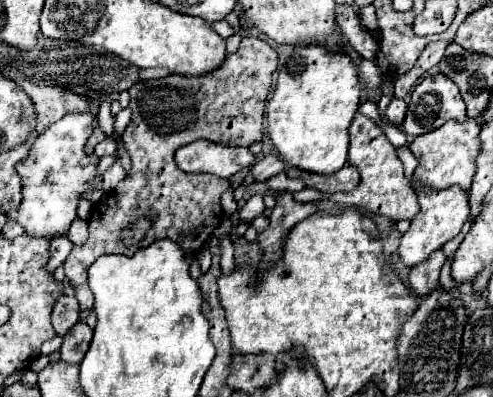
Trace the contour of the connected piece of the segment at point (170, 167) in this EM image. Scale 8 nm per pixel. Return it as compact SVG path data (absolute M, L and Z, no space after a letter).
M244 37L238 53L226 55L224 63L216 69L210 71L208 75L200 77L190 77L190 75L170 75L164 79L148 79L140 81L130 87L130 109L132 109L132 121L122 133L122 139L126 143L126 149L132 157L132 173L120 181L118 191L110 193L106 203L100 203L94 207L92 219L88 221L90 229L90 239L82 247L74 247L72 253L68 255L64 263L64 273L70 283L74 283L74 295L80 301L82 311L90 311L94 305L94 295L88 287L88 267L106 253L106 235L120 235L122 229L130 227L134 221L140 217L150 217L152 227L146 235L166 235L182 249L186 255L194 255L214 229L222 221L222 207L220 207L220 195L230 189L228 179L220 179L214 175L192 175L180 171L180 167L174 163L174 153L180 145L186 145L196 139L208 139L208 141L218 141L222 145L236 145L236 147L250 147L252 143L262 139L262 117L264 117L264 107L266 107L266 97L272 85L272 73L276 71L278 63L278 53L272 45L268 45L262 39L256 37Z

